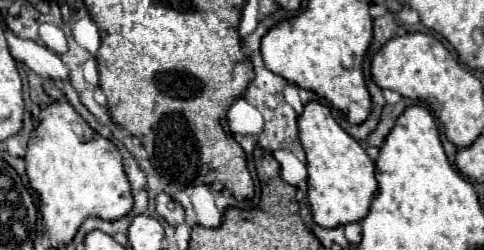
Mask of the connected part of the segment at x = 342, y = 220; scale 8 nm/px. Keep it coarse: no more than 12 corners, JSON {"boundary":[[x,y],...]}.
{"boundary":[[320,102],[298,130],[314,222],[366,218],[374,162]]}

